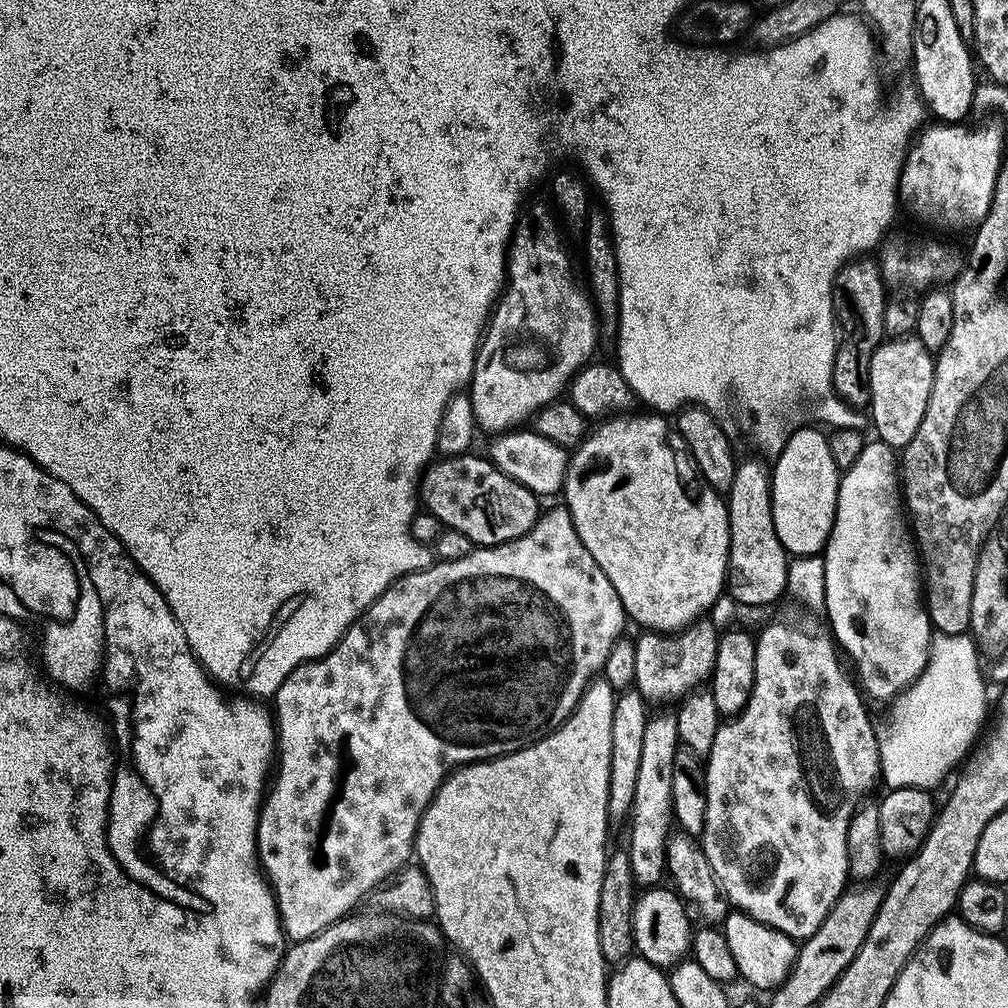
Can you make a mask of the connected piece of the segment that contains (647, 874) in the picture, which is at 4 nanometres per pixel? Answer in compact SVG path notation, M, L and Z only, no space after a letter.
M675 711L661 712L664 712L661 716L653 715L649 719L646 734L642 734L642 759L638 766L638 782L634 785L634 802L630 813L632 829L628 832L626 845L630 866L634 870L634 880L640 886L656 886L663 881L660 879L665 879L666 846L674 824L670 782L674 771L674 758L681 743Z

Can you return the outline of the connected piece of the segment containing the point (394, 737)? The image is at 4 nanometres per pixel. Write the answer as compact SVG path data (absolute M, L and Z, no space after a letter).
M559 507L552 508L549 512L547 509L539 517L534 527L517 540L496 547L477 547L470 554L466 554L466 558L442 560L433 563L430 568L423 568L420 572L409 572L402 579L396 580L344 631L343 638L327 654L321 656L319 660L308 660L305 664L298 665L286 678L286 682L282 682L282 686L276 691L274 723L276 726L276 756L278 759L274 764L274 775L271 777L266 799L260 805L260 821L256 827L256 855L260 857L260 867L268 883L272 885L276 908L280 912L280 926L284 929L284 935L289 941L309 940L312 936L317 936L322 930L329 928L335 920L344 919L355 909L352 907L364 895L365 899L369 893L379 888L391 876L396 875L405 864L413 859L416 831L420 825L422 814L428 809L428 803L434 798L434 794L440 789L440 785L444 783L445 776L453 771L454 766L474 764L478 760L493 760L495 756L505 756L511 752L516 752L519 748L528 748L536 740L550 735L555 728L566 722L568 715L575 712L578 702L584 697L584 691L587 690L588 685L603 673L604 663L606 658L610 658L610 650L614 646L614 642L625 635L626 613L622 602L618 598L618 590L614 590L614 586L610 586L610 578L606 578L606 574L602 574L598 562L594 562L594 558L590 558L590 550L586 550L586 546L582 546L582 538L578 538L578 534L574 530L574 522L570 518L567 507Z

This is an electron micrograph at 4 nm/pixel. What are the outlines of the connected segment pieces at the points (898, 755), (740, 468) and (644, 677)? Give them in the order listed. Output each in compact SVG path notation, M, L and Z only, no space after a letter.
M933 635L928 665L907 692L891 701L888 725L878 736L880 774L889 789L935 789L935 784L942 783L948 771L973 751L972 743L984 724L984 711L988 708L980 659L981 653L971 635Z
M756 460L737 463L732 487L726 493L728 505L728 578L726 592L737 605L772 604L788 587L790 553L782 546L772 517L770 468Z
M701 618L695 620L692 624L688 624L680 632L653 632L644 630L635 637L636 649L634 650L634 685L635 691L642 694L642 698L649 705L664 704L660 706L668 706L673 702L679 702L688 695L689 692L697 691L701 687L700 684L711 677L714 670L714 658L716 657L716 641L718 639L717 625L713 624L711 619Z

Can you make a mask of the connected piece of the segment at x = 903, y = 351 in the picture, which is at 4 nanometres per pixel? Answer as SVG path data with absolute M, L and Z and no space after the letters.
M912 334L903 339L885 339L872 359L867 361L866 387L868 404L872 408L870 424L876 427L875 435L878 439L894 450L902 450L908 445L922 422L922 414L926 414L926 402L930 402L933 367L933 353L922 346L922 342Z

